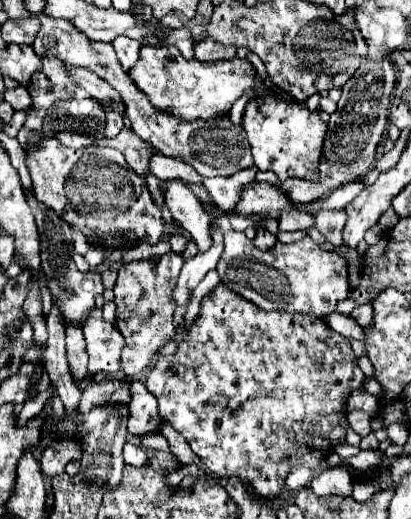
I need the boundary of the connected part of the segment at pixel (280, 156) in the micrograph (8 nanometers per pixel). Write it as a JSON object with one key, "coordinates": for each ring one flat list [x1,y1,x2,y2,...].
{"coordinates":[[267,94,267,100,251,98,245,106,243,128,247,132,253,160,259,170,271,170,277,174,279,180,287,178,305,178,311,182,319,180,317,166,327,124,319,118,319,114,311,112,305,104,293,98,279,98,275,94]]}

